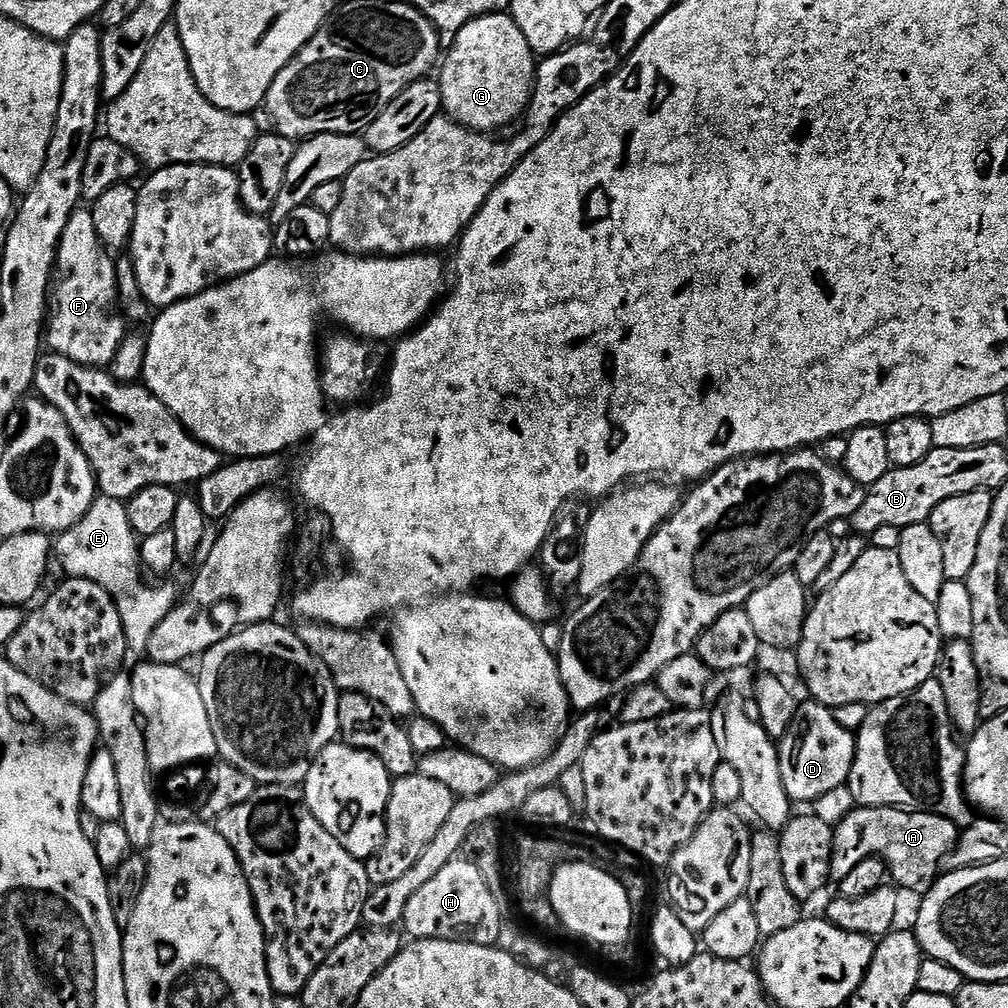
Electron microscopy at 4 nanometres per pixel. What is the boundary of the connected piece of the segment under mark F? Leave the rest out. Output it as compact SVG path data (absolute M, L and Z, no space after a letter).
M84 206L77 208L56 249L55 280L50 292L50 315L46 320L46 344L62 358L70 358L70 362L78 362L88 368L108 366L126 335L126 320L118 307L116 294L116 266L113 257L107 255L111 256L98 238L91 211Z

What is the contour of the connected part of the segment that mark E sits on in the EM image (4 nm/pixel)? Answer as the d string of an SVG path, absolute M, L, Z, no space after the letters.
M97 495L87 514L75 526L61 533L54 544L55 559L58 558L67 577L94 581L116 602L128 648L124 660L130 666L143 661L150 634L178 602L174 585L162 582L158 587L142 582L144 570L140 563L139 545L139 539L130 526L127 505L101 495Z

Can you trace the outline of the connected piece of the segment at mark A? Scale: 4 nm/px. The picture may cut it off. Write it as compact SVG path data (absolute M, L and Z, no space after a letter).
M855 807L833 829L833 852L829 859L829 877L838 883L866 858L882 860L891 879L901 889L923 894L932 889L941 875L940 863L947 861L956 849L961 829L955 822L933 812L906 808Z

